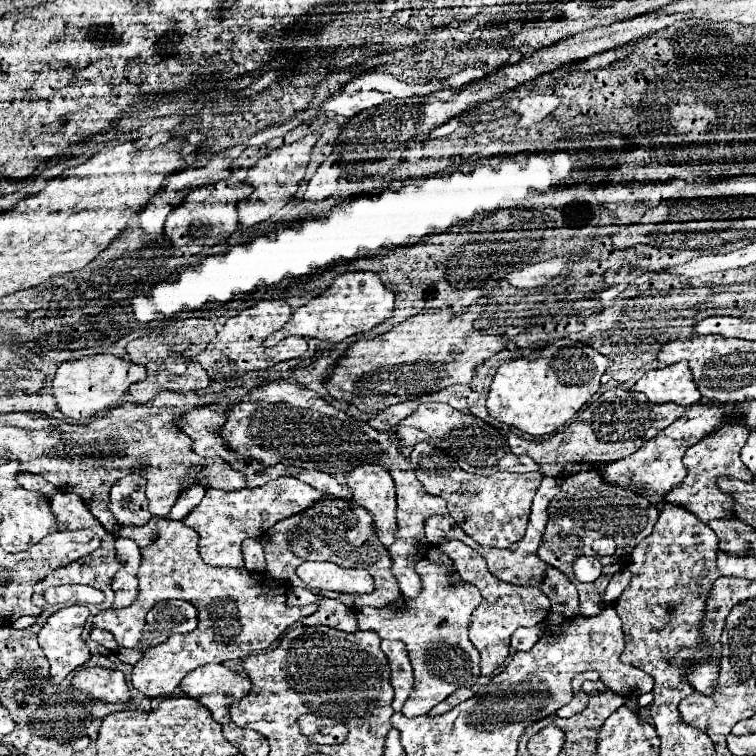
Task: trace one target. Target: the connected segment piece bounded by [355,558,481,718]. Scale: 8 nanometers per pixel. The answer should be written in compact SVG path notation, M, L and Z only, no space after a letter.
M423 558L415 566L415 570L423 580L423 590L415 600L399 598L387 606L387 608L395 606L397 610L377 610L369 606L355 610L359 630L372 630L377 632L381 639L405 642L415 680L413 692L401 710L409 718L429 714L433 706L437 706L457 688L471 688L473 684L477 684L481 676L479 652L475 650L475 646L467 636L471 612L477 608L477 604L481 604L479 590L463 580L459 586L451 588L447 570L429 562L427 558Z

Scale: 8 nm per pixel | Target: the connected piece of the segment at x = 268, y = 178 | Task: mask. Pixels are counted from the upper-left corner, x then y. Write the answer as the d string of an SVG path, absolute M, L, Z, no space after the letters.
M305 136L293 144L285 144L277 150L273 150L269 156L261 158L253 168L249 168L247 182L253 186L253 192L249 198L237 202L241 228L251 228L251 226L271 218L275 212L279 212L295 196L299 182L305 176L309 154L311 154L311 148L315 146L315 142L317 142L317 136Z

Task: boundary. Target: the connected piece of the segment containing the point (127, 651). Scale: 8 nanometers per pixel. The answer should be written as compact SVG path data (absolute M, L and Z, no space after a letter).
M119 648L117 656L119 656L119 660L123 660L123 662L127 662L131 666L135 666L135 662L141 660L141 652L139 650L131 650L131 648Z

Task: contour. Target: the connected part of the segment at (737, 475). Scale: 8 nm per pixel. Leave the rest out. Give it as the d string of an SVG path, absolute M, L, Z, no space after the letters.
M737 416L717 426L709 436L705 436L705 440L699 440L697 444L689 446L685 452L685 466L689 470L689 476L681 486L673 488L665 496L665 502L685 506L693 514L697 514L703 522L711 522L715 518L733 518L733 496L721 492L721 488L717 488L717 480L721 476L729 476L735 480L753 482L753 474L745 468L745 464L739 458L739 452L745 446L747 436L749 436L749 428L745 428L741 424L741 416Z

